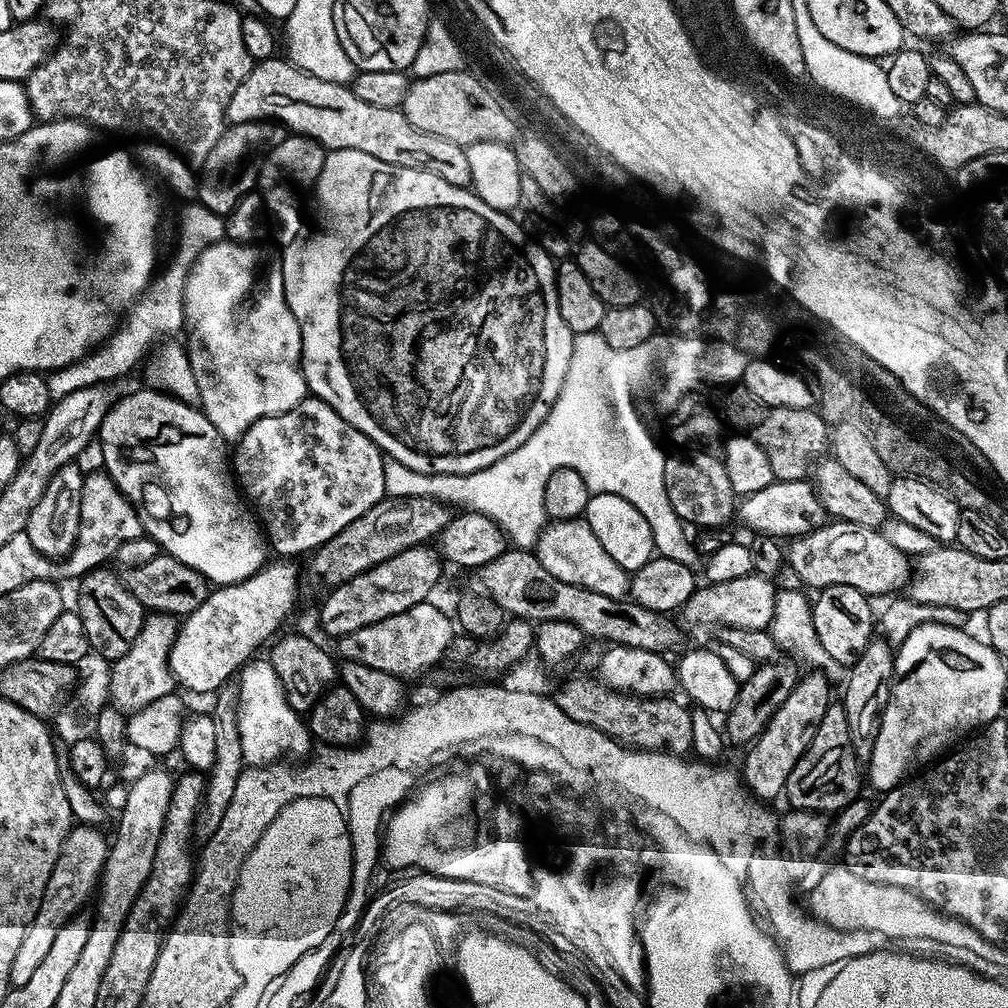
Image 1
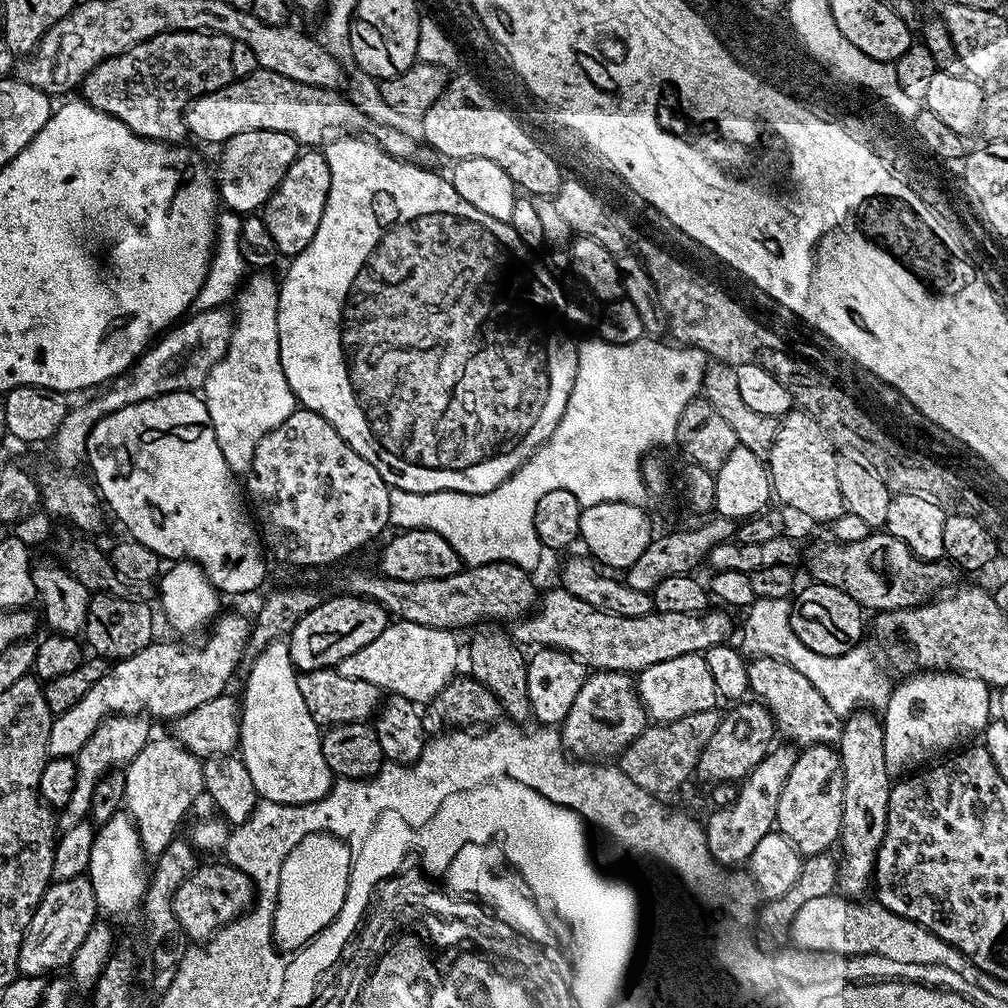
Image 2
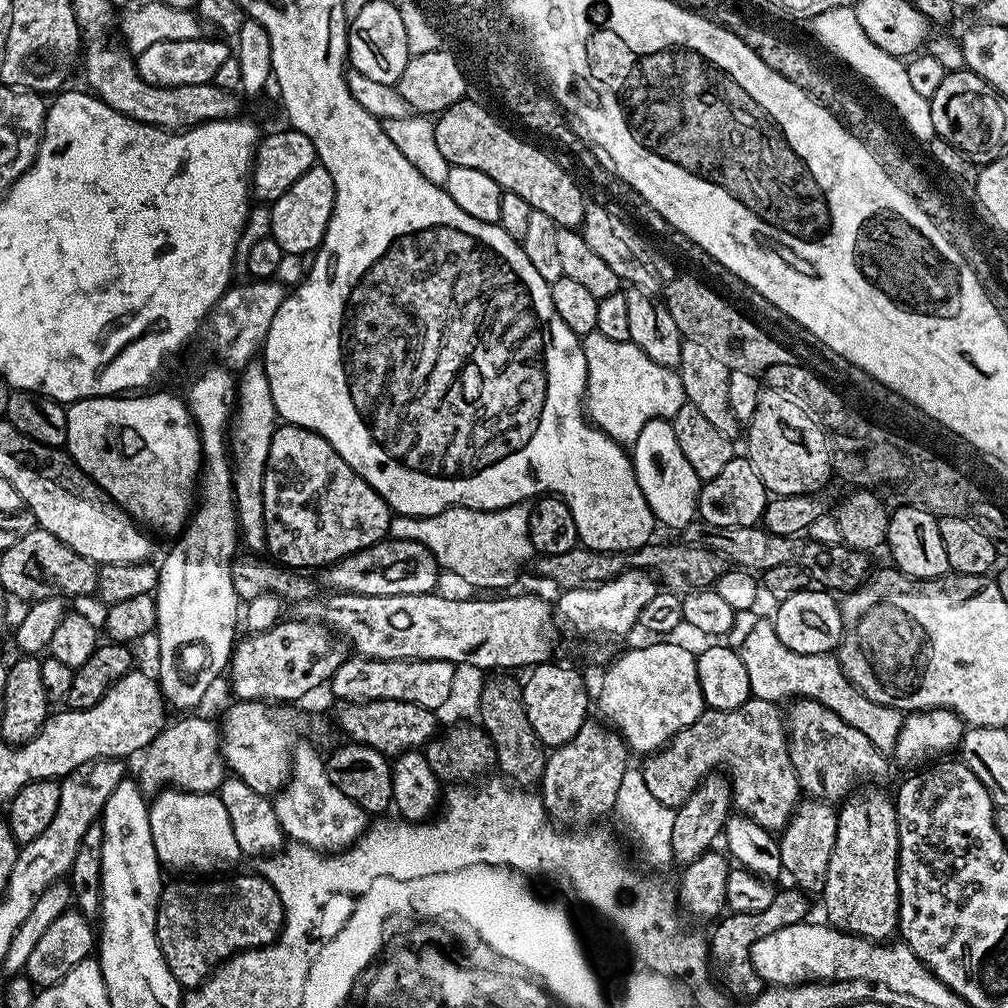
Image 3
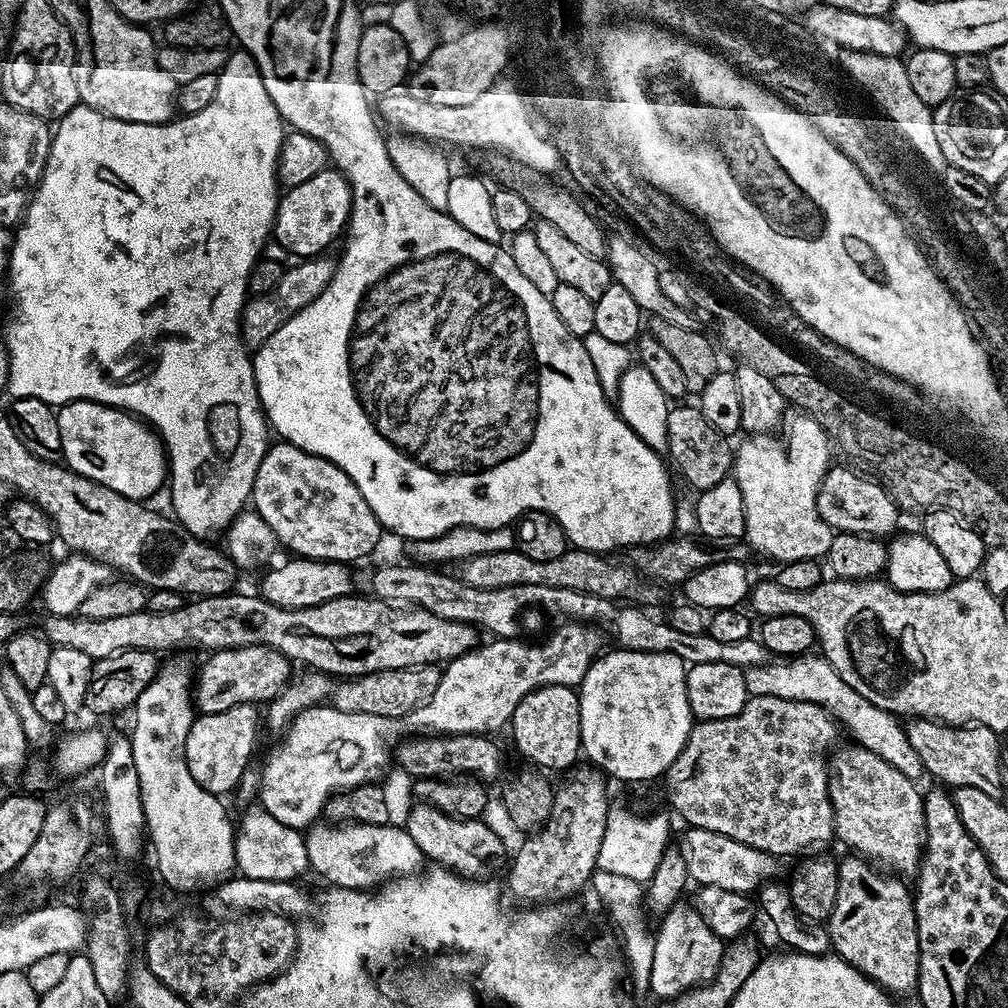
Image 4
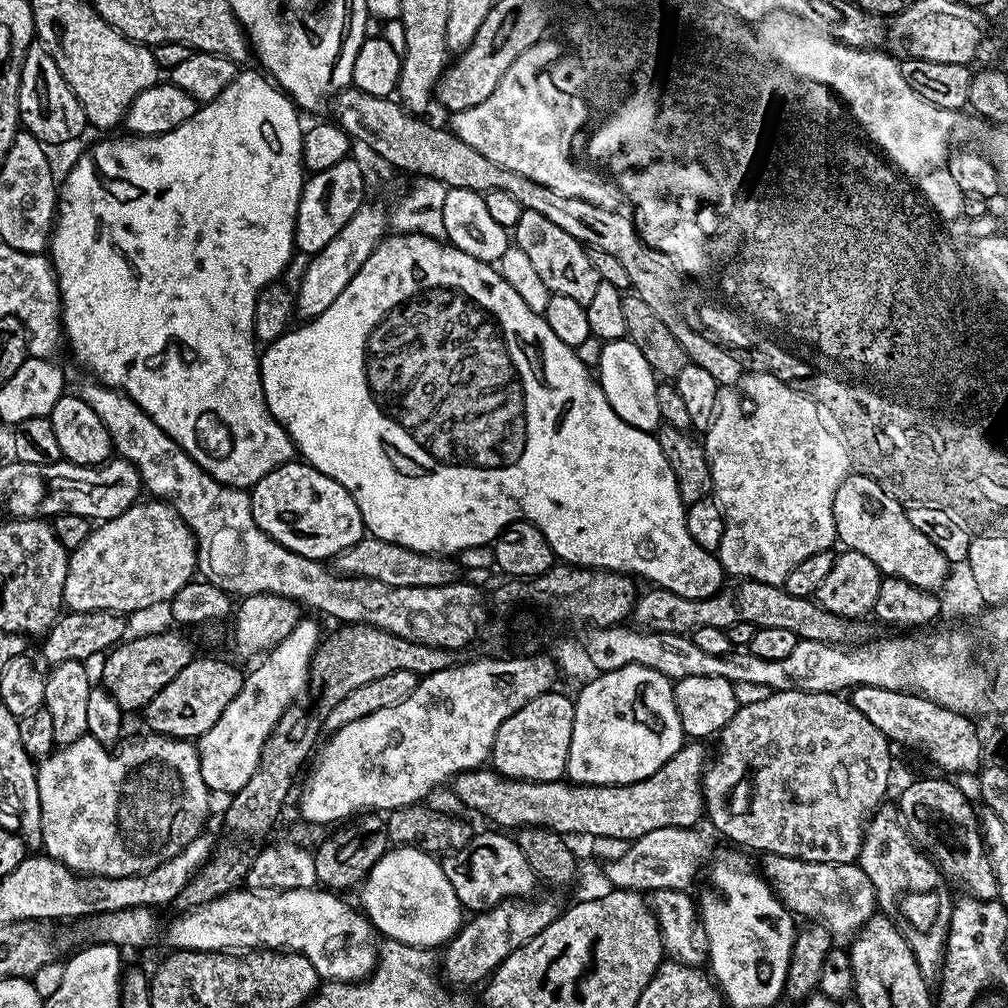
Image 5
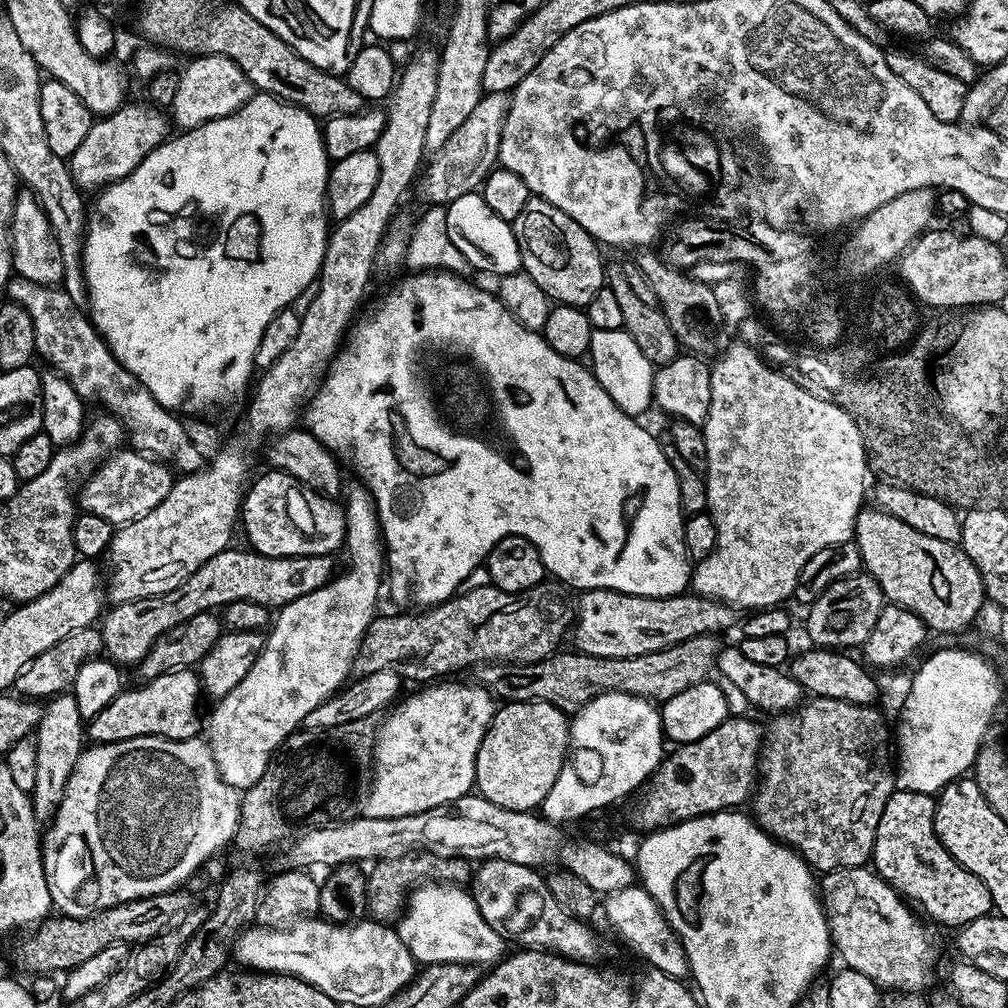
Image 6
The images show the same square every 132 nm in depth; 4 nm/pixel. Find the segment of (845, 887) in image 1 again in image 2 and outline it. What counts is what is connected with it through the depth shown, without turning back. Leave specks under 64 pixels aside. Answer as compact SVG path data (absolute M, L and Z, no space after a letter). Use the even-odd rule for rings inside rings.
M843 894L811 899L794 914L790 925L791 943L806 951L829 952L843 956L881 956L894 962L937 964L954 970L961 969L960 952L942 942L942 938L886 910L881 904L860 903L864 902Z

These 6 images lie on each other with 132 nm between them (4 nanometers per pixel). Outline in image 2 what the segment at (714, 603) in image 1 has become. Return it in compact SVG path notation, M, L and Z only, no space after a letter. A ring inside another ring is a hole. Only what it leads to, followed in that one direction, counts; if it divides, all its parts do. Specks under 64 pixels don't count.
M557 586L541 595L538 607L515 625L514 639L521 646L536 644L537 649L556 648L584 661L589 669L602 672L639 674L658 662L682 658L682 654L701 654L725 643L732 632L732 620L724 612L705 610L694 614L666 614L653 611L649 616L626 618L603 612Z

